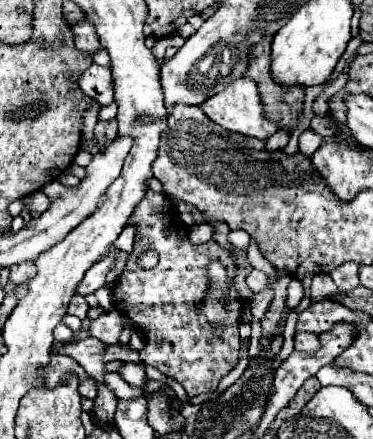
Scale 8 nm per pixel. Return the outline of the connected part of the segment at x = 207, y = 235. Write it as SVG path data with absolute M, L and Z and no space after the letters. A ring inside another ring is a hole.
M206 222L190 232L190 242L192 244L204 244L208 240L212 240L212 226L206 224Z

